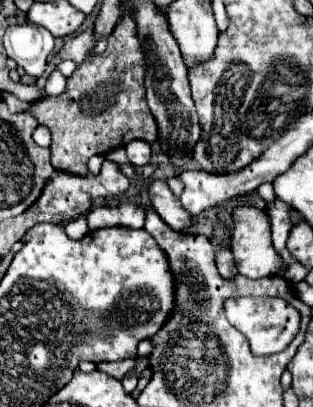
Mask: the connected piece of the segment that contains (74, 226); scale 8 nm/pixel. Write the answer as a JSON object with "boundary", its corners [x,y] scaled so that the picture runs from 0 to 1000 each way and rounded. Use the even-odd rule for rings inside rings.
{"boundary":[[[256,531],[256,536],[243,536],[243,541],[224,541],[224,545],[204,555],[204,565],[211,565],[211,575],[217,575],[230,590],[256,590],[256,585],[268,585],[275,570],[281,570],[275,536]]]}

